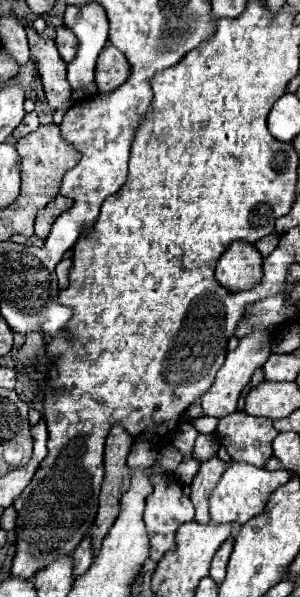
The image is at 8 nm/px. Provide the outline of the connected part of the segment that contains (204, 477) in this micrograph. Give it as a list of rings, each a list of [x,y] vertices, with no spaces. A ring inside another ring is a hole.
[[[212,456],[200,464],[200,470],[198,470],[194,482],[190,484],[190,500],[196,508],[196,516],[194,516],[196,522],[210,522],[208,494],[212,492],[212,488],[216,486],[216,482],[220,480],[224,470],[226,470],[226,462],[218,456]]]

